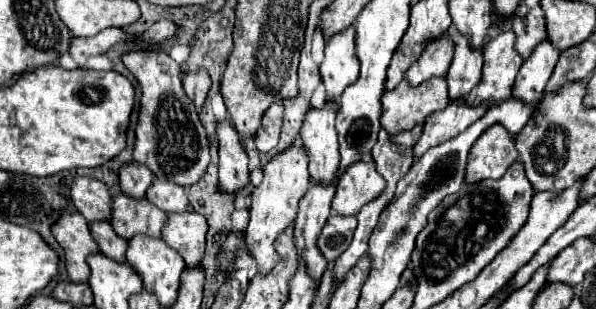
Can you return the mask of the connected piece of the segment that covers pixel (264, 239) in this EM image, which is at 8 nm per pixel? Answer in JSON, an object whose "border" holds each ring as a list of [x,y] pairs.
{"border":[[[290,146],[264,166],[264,180],[260,186],[252,190],[250,222],[244,238],[250,256],[258,264],[258,274],[264,276],[264,272],[270,272],[278,262],[274,240],[294,222],[298,212],[298,202],[306,194],[306,190],[308,190],[308,156],[300,148]]]}

